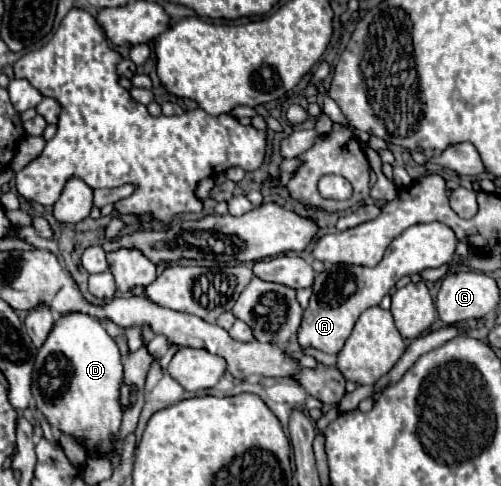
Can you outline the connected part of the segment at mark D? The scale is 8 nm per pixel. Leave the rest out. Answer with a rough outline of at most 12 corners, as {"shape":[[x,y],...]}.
{"shape":[[60,316],[36,406],[90,456],[116,454],[122,358],[96,318]]}

